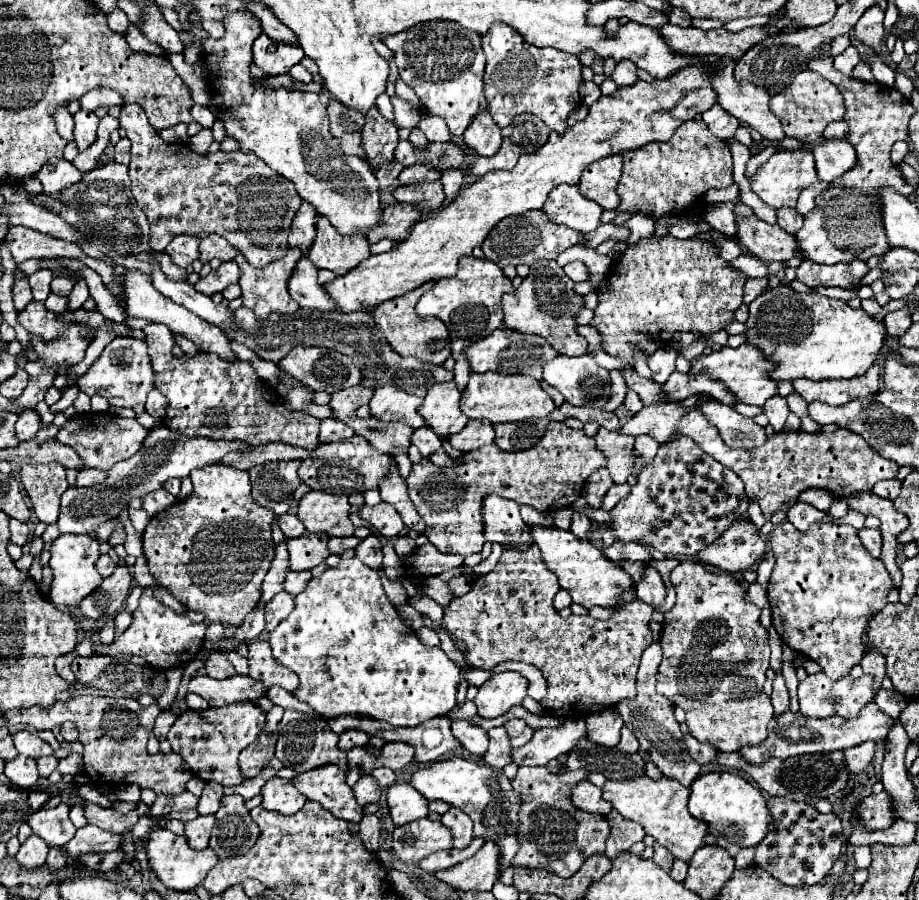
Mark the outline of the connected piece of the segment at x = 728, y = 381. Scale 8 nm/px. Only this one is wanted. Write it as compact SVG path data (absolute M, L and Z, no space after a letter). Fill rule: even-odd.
M743 344L739 348L721 348L719 352L711 352L709 356L699 356L693 362L693 370L689 374L709 374L717 380L721 380L741 402L745 404L755 404L755 406L763 406L767 398L775 396L777 390L777 382L769 376L769 372L773 372L775 364L763 354L761 348L753 346L753 344Z

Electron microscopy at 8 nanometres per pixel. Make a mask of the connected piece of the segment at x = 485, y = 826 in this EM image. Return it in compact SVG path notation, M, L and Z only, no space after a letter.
M451 758L451 760L435 762L429 768L419 768L411 776L411 786L419 790L427 800L449 802L451 806L463 810L475 822L475 836L493 840L501 848L501 870L509 866L509 860L519 848L517 812L521 798L511 788L511 782L501 770L465 758Z

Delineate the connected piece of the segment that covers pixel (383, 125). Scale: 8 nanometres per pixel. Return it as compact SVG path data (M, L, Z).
M377 108L369 110L365 116L365 126L363 126L363 148L367 152L369 164L371 166L381 166L385 162L393 160L393 150L399 142L397 136L397 126L389 120L385 120Z

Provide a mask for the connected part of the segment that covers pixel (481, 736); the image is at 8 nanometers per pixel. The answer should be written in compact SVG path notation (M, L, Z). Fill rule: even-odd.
M457 720L451 724L451 730L453 730L453 736L473 754L477 756L483 756L487 752L487 746L489 746L489 740L487 740L487 732L481 730L479 726L471 724L471 722L465 722L465 720Z

